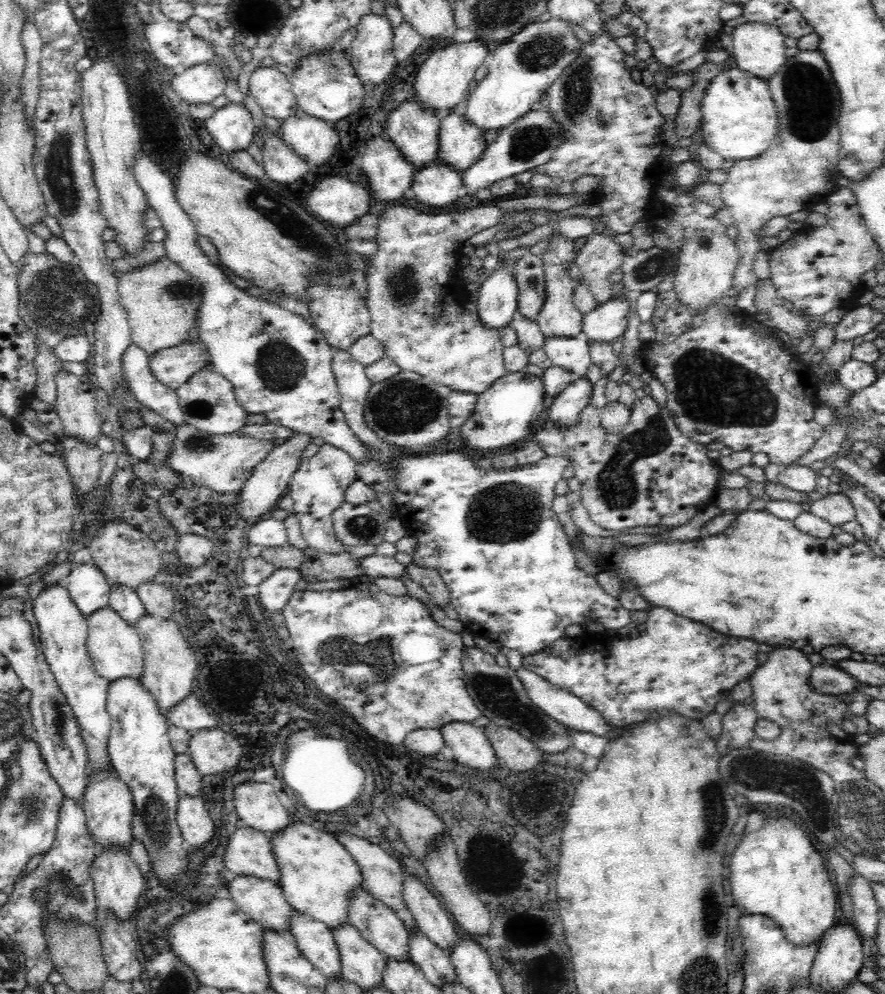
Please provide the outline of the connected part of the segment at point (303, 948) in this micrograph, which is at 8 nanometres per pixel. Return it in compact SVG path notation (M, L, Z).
M293 908L291 929L300 952L326 978L341 975L340 953L331 928Z

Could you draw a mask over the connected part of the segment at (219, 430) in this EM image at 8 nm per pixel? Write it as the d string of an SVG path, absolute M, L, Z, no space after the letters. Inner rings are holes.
M211 364L204 370L198 370L188 382L179 386L176 392L187 423L200 432L215 435L232 434L247 423L247 411L240 406L233 384L215 372Z

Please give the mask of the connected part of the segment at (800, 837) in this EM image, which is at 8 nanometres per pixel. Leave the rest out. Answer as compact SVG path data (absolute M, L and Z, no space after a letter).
M784 816L770 817L755 831L744 832L741 844L736 846L730 858L729 880L734 894L733 901L744 908L741 912L746 912L746 915L764 915L776 921L777 928L784 933L788 944L796 945L796 948L818 944L823 934L836 925L834 914L838 912L839 906L838 892L830 879L825 858L816 850L811 834Z

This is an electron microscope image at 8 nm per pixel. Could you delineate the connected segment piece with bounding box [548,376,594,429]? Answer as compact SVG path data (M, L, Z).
M586 376L572 381L549 407L548 416L552 424L558 425L560 429L574 426L578 422L580 411L590 405L592 388L594 385Z

